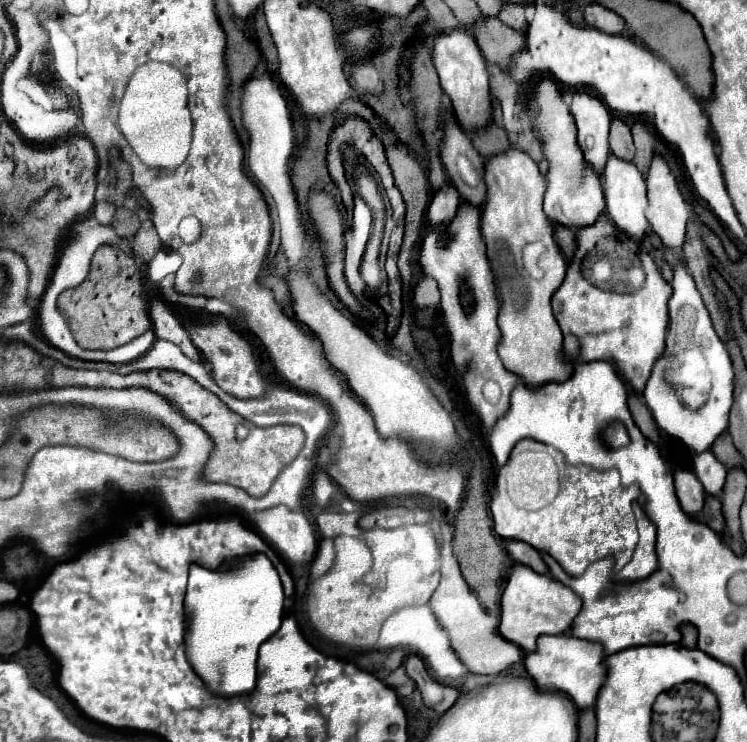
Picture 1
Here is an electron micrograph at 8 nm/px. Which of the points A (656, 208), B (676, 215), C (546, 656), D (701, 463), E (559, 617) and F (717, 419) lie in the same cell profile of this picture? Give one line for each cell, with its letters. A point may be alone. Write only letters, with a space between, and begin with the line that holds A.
A B
C
D
E
F

